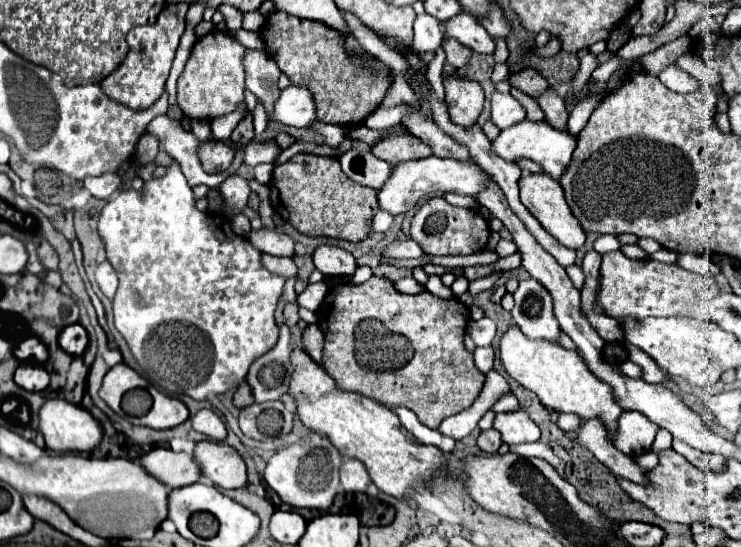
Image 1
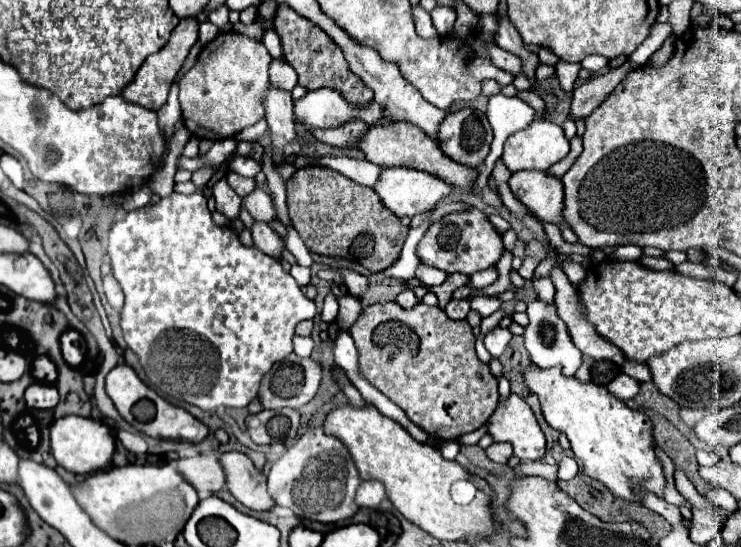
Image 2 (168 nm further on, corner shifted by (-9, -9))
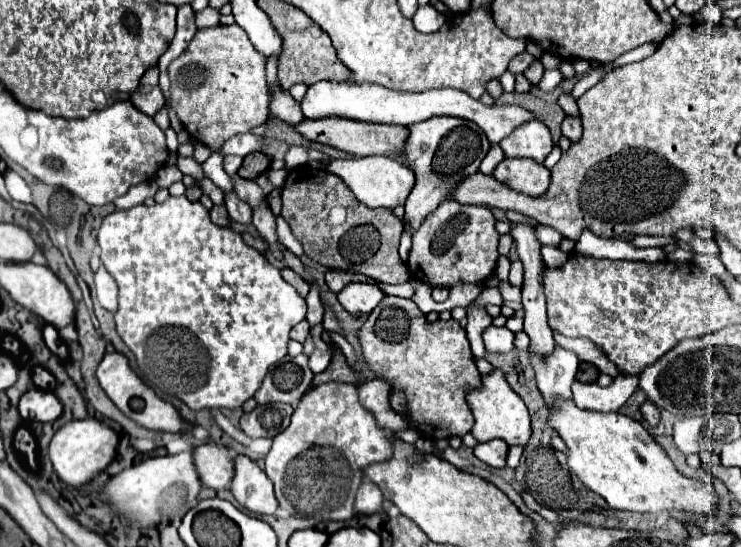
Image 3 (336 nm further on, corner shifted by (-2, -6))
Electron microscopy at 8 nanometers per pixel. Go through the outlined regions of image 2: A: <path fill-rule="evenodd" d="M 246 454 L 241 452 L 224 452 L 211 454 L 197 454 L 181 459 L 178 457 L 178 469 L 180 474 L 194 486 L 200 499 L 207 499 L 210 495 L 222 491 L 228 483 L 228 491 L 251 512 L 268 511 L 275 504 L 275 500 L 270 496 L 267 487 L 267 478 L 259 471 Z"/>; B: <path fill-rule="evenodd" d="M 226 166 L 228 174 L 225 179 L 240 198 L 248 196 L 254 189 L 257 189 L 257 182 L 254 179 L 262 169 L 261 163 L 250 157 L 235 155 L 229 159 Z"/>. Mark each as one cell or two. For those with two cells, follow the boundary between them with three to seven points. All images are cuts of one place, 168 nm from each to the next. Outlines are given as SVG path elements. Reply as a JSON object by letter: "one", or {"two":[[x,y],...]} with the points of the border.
{"A":{"two":[[219,453],[219,462],[225,473],[226,482]]},"B":{"two":[[228,174],[236,172],[242,176],[254,178]]}}

